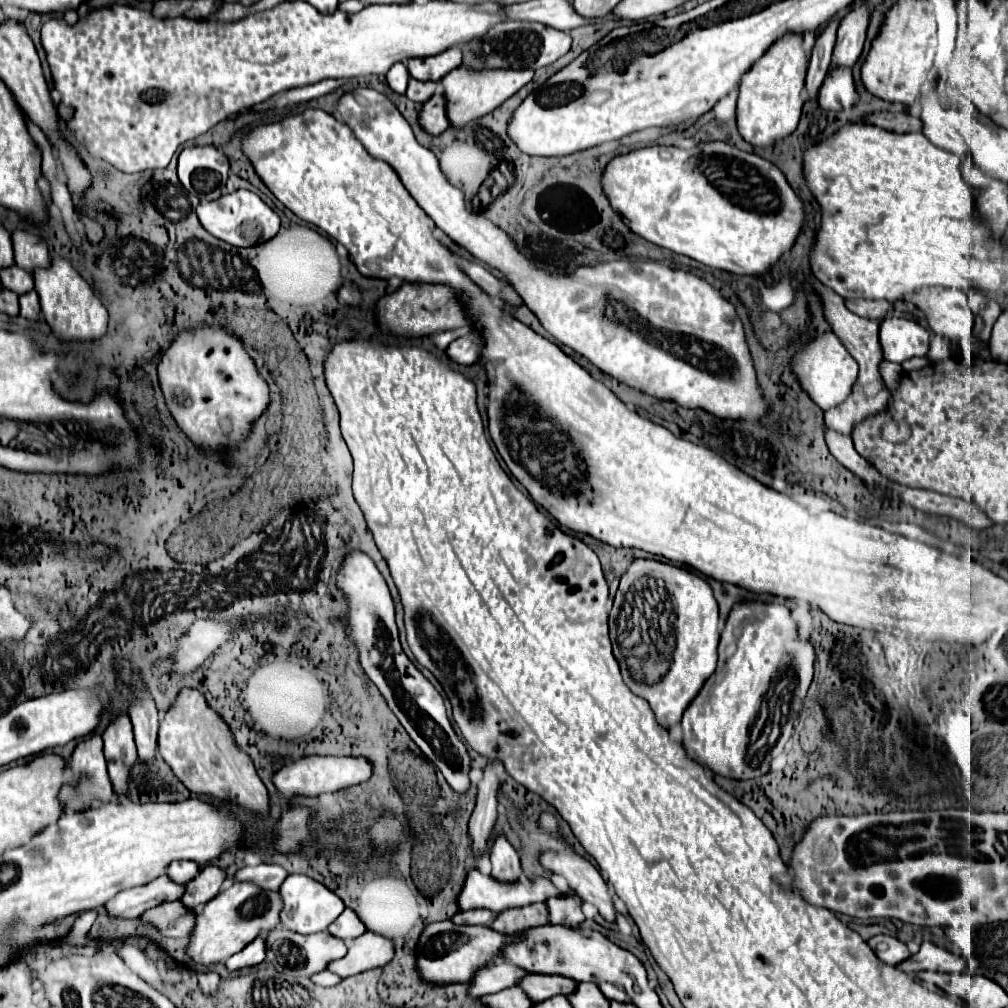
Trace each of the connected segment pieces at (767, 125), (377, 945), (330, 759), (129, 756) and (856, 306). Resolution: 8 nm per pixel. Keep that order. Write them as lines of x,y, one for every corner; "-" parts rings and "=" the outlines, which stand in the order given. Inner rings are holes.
785,36
777,40
771,52
765,52
765,56
761,56
761,60
753,64
753,68
743,76
739,84
739,100
737,100
737,126
743,140
747,140
753,146
767,148
795,132
803,108
801,92
805,84
805,64
807,64
807,52
803,50
803,36
=
365,932
359,938
347,942
347,954
339,960
329,962
327,970
345,978
371,968
381,968
393,958
393,944
383,936
=
307,756
297,764
287,764
279,772
273,774
275,788
287,798
297,796
319,796
321,792
339,792
343,788
367,782
373,776
373,762
359,756
359,758
335,758
335,756
=
121,714
103,732
105,760
117,798
129,796
129,770
137,762
137,750
133,740
133,726
129,716
=
845,300
845,306
853,314
875,320
875,322
883,322
889,316
889,312
893,310
893,304
885,300
871,300
871,302
869,300

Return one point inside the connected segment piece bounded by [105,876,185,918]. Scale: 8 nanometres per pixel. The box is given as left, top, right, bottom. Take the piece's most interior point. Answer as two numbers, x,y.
130,903

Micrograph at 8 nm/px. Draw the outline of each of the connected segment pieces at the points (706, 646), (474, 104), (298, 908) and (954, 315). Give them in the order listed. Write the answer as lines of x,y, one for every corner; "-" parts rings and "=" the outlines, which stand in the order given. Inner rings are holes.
635,558
621,578
609,612
609,634
613,654
621,666
627,686
643,696
655,710
657,722
671,728
681,720
683,710
697,696
703,682
715,672
717,644
719,644
719,604
713,588
693,570
673,566
655,558
=
465,68
451,70
441,78
443,96
447,102
447,118
453,128
463,128
465,124
479,120
499,108
507,98
517,94
525,84
533,80
533,72
465,72
=
301,874
287,876
279,888
279,896
283,902
281,914
279,914
281,926
299,934
315,934
315,932
327,930
327,926
345,910
345,904
331,890
327,890
323,884
315,882
313,878
307,878
=
925,288
925,292
917,292
917,296
911,296
909,300
927,314
929,326
935,334
949,340
959,340
973,334
973,312
967,304
965,292

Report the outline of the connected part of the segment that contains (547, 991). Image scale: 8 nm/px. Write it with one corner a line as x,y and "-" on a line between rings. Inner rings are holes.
527,974
521,980
517,980
517,986
529,996
529,1000
543,1002
551,996
573,992
577,986
575,980
569,980
565,976
545,976
545,974

